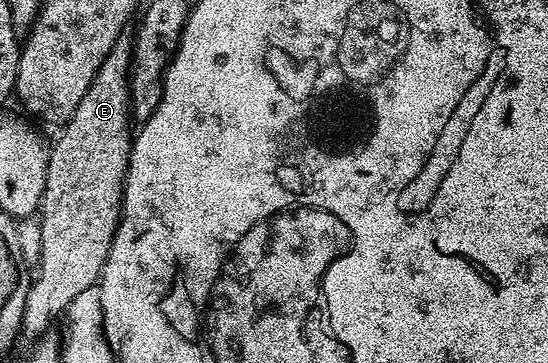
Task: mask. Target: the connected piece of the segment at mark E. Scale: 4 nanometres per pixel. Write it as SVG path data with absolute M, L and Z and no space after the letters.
M123 34L114 43L112 50L108 50L108 58L104 58L100 70L96 70L96 78L92 78L92 86L88 86L88 94L84 94L84 98L80 98L80 106L76 106L76 110L71 114L61 131L59 131L63 132L59 134L58 141L53 141L50 157L48 158L47 181L44 182L44 192L40 207L40 246L42 247L42 253L40 253L36 265L38 276L36 272L36 275L30 281L30 289L28 290L28 298L24 302L24 316L20 329L21 335L23 337L27 336L30 342L37 341L49 329L46 327L57 316L59 319L65 313L69 304L72 303L78 294L95 287L99 283L102 275L102 267L106 265L106 259L112 246L112 238L118 229L118 217L122 215L122 188L126 184L126 171L128 170L128 162L130 161L130 146L132 143L132 128L130 132L130 124L132 125L130 114L130 60L132 57L134 57L134 41L129 35Z

